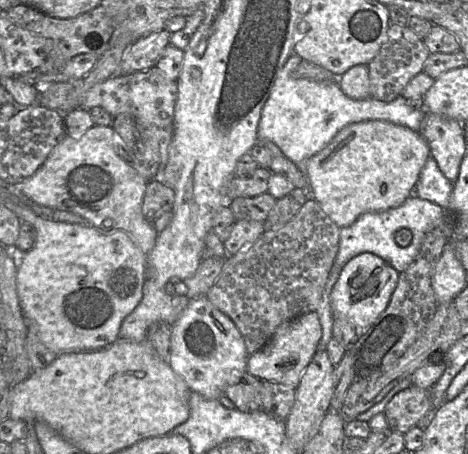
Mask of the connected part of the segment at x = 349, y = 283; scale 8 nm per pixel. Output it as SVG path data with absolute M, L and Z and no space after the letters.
M362 253L353 257L343 267L340 276L331 292L333 321L335 318L344 318L352 322L359 332L369 329L377 318L386 310L391 296L397 286L399 272L379 256L372 253Z

